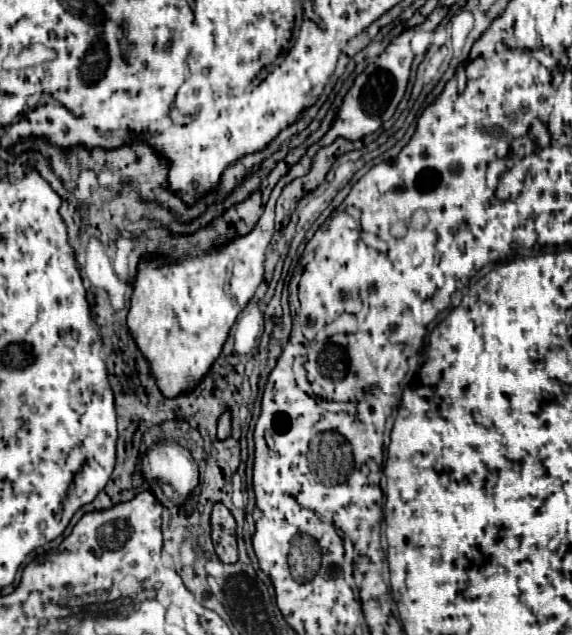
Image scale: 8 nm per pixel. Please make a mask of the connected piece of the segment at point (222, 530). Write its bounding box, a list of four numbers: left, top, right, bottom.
[211,503,237,563]

